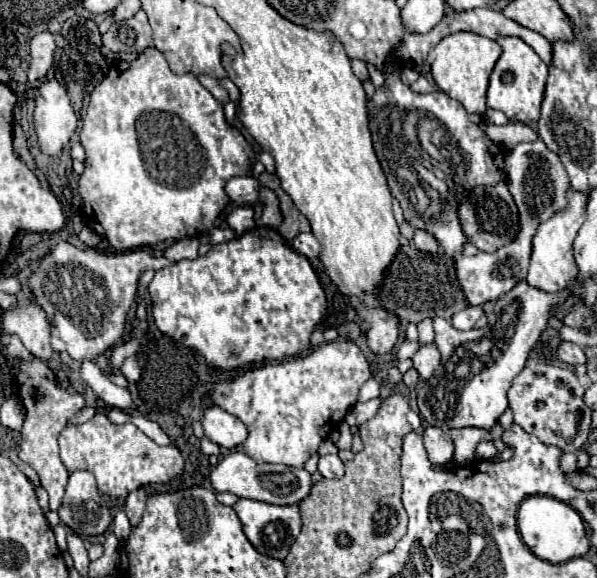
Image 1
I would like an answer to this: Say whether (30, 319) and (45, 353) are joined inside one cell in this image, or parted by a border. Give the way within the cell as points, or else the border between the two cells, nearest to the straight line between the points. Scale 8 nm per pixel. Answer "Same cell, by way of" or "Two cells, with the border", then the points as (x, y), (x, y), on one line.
Same cell, by way of (46, 347)

